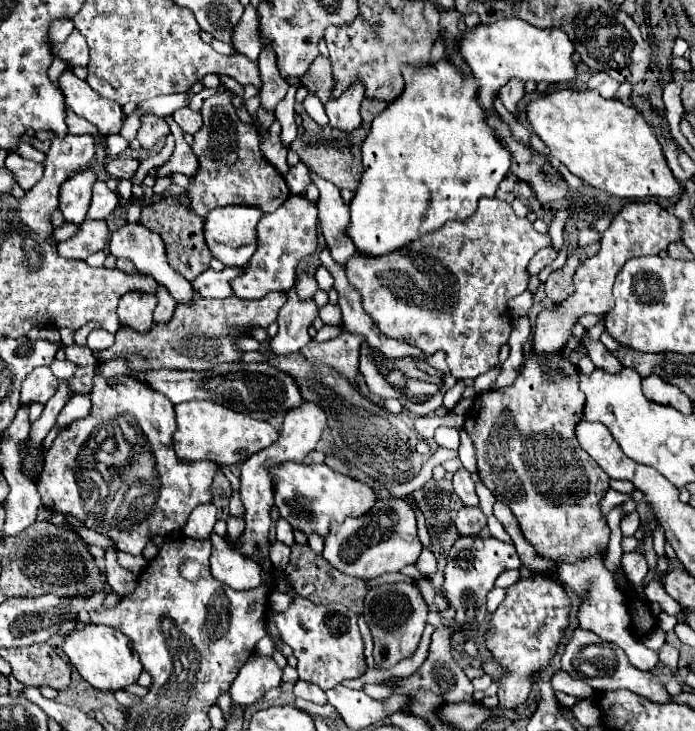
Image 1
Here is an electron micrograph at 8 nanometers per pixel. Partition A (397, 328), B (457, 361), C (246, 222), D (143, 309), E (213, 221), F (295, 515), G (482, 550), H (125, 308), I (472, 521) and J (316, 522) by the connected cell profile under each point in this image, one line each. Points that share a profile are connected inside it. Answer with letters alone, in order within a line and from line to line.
A B
C E
D H
F J
G
I

